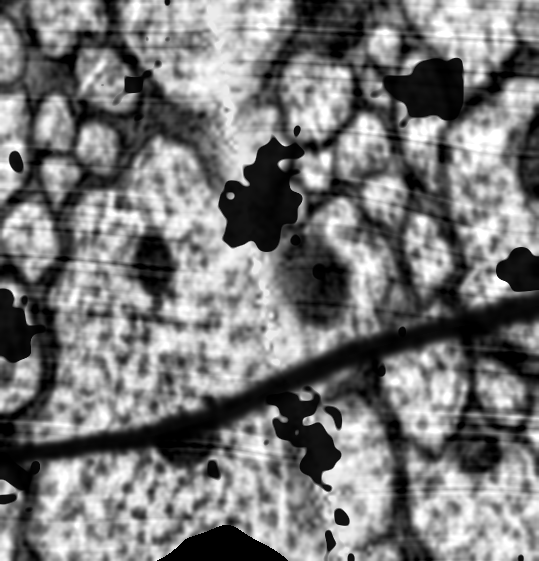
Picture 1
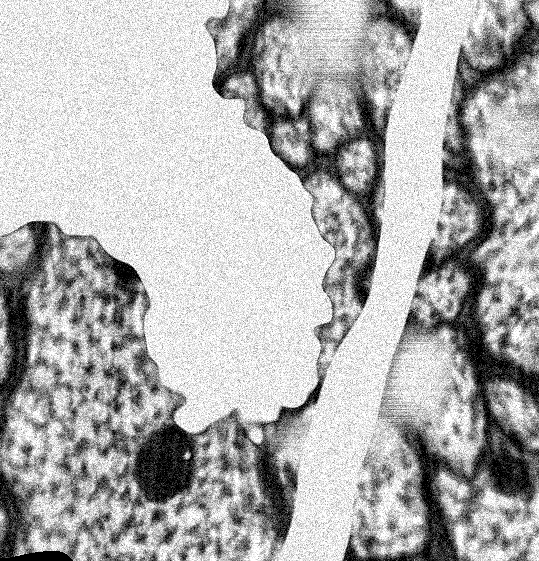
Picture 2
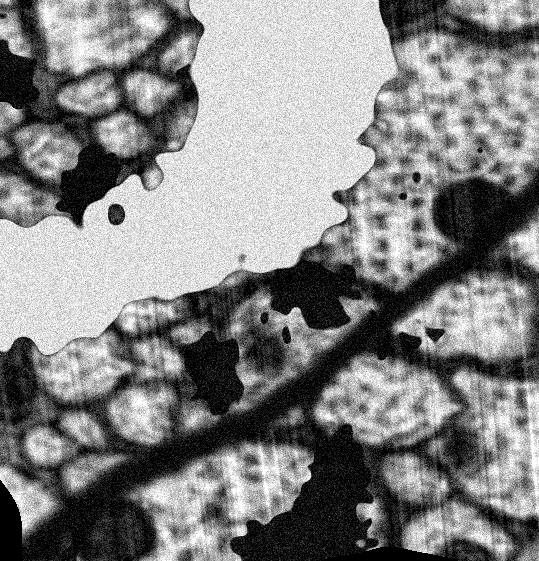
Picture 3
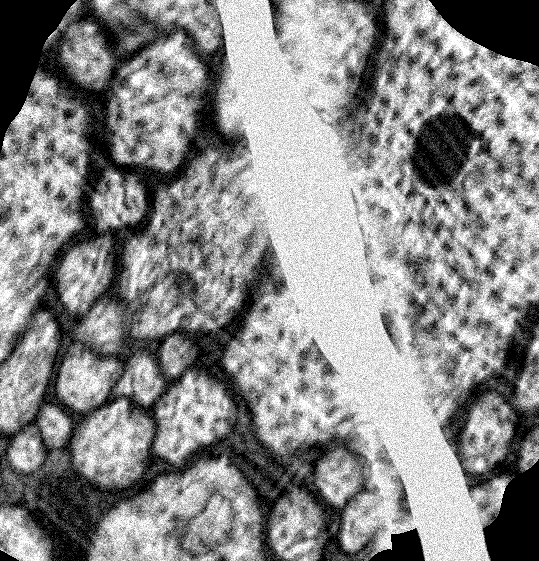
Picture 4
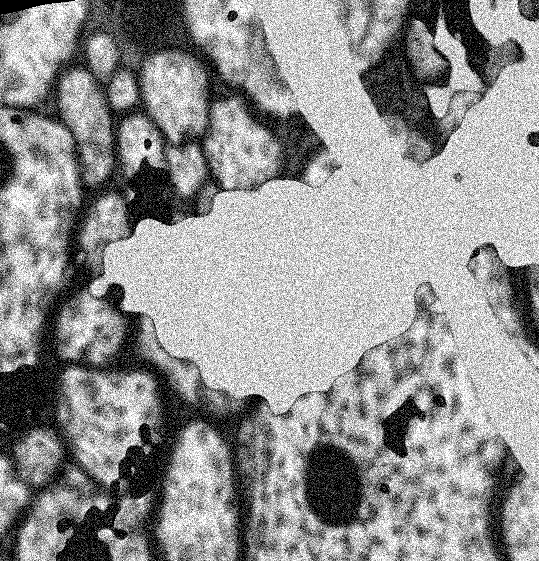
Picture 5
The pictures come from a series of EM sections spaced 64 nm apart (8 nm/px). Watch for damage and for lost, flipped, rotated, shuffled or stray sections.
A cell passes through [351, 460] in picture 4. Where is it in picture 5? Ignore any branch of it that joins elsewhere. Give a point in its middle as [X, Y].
[458, 106]

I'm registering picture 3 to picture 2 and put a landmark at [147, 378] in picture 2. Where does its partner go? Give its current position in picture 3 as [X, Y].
[376, 191]

